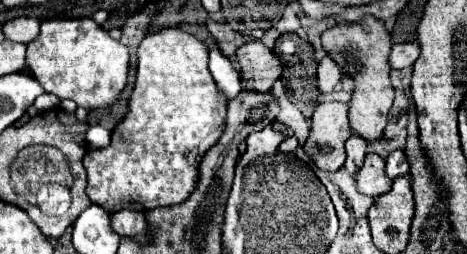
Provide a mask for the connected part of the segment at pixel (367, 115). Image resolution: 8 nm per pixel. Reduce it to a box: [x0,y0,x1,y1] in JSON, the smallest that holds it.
[322,17,394,141]

